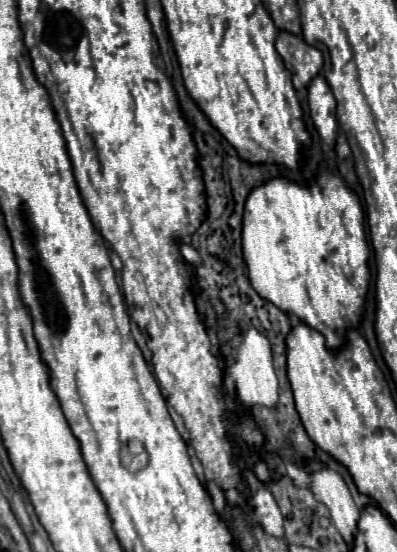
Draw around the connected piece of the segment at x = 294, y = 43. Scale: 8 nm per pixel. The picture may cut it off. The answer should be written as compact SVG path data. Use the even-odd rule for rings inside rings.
M285 30L279 32L275 48L285 62L285 68L293 76L295 90L299 94L305 94L305 84L309 84L309 80L321 72L323 54L317 48L309 46L301 36Z

